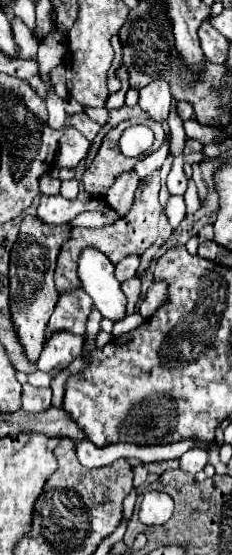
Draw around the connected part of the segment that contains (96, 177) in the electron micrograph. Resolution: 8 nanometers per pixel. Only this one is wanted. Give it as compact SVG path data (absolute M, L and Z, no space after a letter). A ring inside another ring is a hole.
M119 123L103 137L99 153L95 155L93 163L83 173L83 179L81 179L85 191L107 191L109 179L111 179L109 175L121 175L121 173L127 173L135 167L137 159L125 157L119 149L121 133L131 125L137 125L137 123Z

